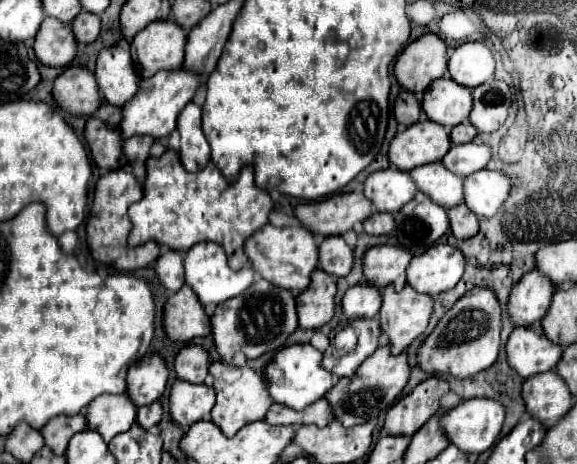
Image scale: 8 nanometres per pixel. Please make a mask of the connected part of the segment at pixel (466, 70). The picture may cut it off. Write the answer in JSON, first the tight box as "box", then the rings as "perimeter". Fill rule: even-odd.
{"box":[447,42,495,88],"perimeter":[[[465,42],[457,46],[447,62],[449,78],[465,88],[475,88],[493,80],[493,72],[495,58],[483,42]]]}

